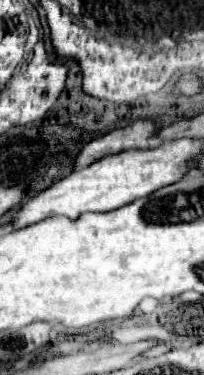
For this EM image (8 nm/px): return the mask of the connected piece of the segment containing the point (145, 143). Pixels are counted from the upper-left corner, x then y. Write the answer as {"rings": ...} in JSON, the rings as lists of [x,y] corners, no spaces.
{"rings":[[[147,118],[135,120],[127,128],[119,128],[101,138],[91,140],[83,148],[83,152],[77,156],[75,166],[85,168],[103,156],[111,156],[111,154],[131,150],[131,148],[149,148],[151,136],[155,136],[155,132],[157,132],[157,128],[155,128],[153,120],[147,120]]]}

